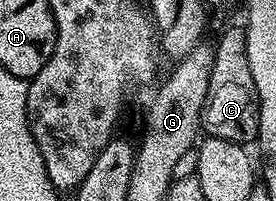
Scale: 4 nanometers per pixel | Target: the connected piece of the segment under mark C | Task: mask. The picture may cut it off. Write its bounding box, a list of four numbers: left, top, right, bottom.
[202,25,259,143]

